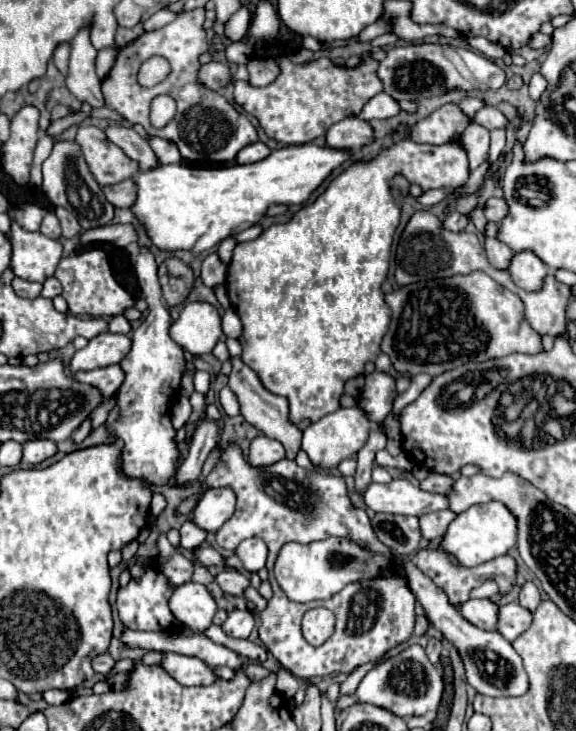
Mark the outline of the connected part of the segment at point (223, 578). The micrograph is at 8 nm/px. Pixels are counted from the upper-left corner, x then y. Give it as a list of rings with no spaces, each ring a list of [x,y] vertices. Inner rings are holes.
[[[225,569],[215,579],[221,585],[223,593],[227,593],[231,597],[241,597],[245,593],[245,589],[251,585],[249,577],[239,573],[239,571],[235,571],[235,569]]]

